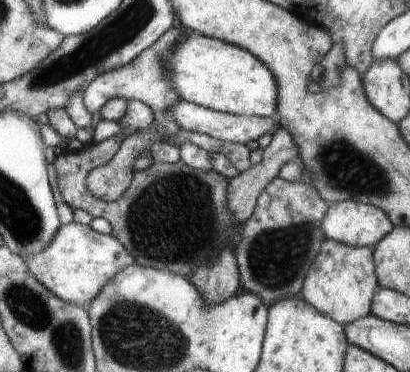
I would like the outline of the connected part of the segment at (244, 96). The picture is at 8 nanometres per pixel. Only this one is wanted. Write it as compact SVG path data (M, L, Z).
M185 29L184 40L174 42L170 46L170 52L166 56L166 78L170 86L178 92L178 96L184 101L236 115L252 115L259 117L273 117L277 113L278 102L278 80L274 78L274 72L260 58L255 58L250 51L244 50L233 43L224 42L215 38L210 38L193 31Z

